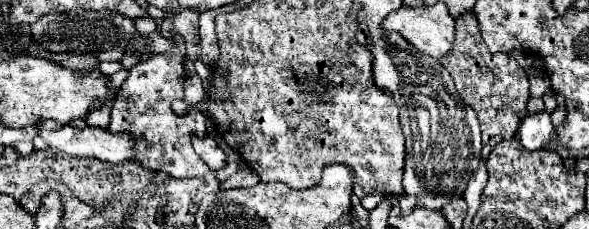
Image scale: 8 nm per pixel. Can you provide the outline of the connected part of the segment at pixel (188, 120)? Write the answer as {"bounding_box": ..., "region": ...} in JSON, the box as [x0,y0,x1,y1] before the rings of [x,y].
{"bounding_box":[108,35,210,177],"region":[[[174,35],[178,41],[178,49],[153,55],[148,61],[136,64],[130,71],[130,87],[122,85],[122,93],[114,99],[112,115],[108,129],[112,133],[116,131],[132,131],[136,139],[140,139],[140,165],[152,171],[166,171],[170,177],[198,177],[206,175],[210,169],[208,165],[198,157],[198,153],[192,149],[190,135],[196,131],[196,135],[206,133],[206,117],[198,111],[190,111],[184,117],[178,117],[172,113],[170,103],[174,99],[184,97],[184,81],[186,73],[182,69],[182,61],[186,55],[184,39],[180,35]]]}

